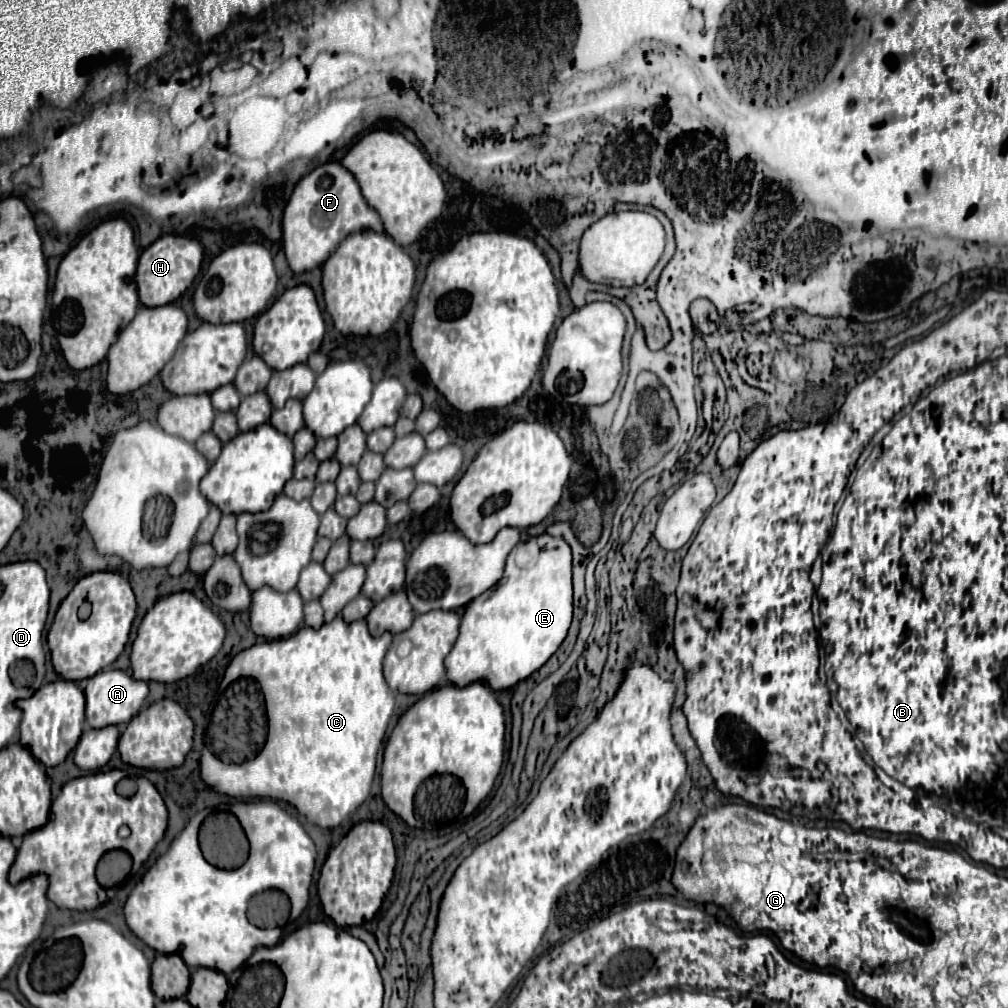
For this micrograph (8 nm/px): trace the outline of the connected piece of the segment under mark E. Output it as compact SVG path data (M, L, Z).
M547 533L531 537L525 543L513 547L507 557L505 573L499 583L479 597L475 597L461 619L461 633L445 659L447 679L455 685L469 685L475 681L487 681L493 691L503 691L539 671L549 657L563 643L573 613L573 587L571 587L571 549L563 537L551 537Z

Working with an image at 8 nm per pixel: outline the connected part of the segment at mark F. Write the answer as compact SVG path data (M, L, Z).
M325 163L305 175L283 213L283 251L293 273L303 273L319 267L337 249L341 239L355 231L371 229L383 233L383 225L373 209L365 203L355 177L339 163Z

